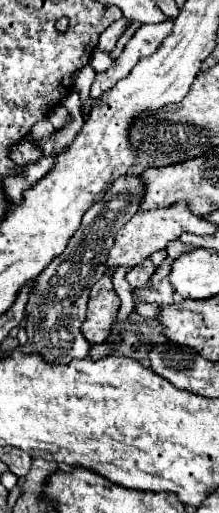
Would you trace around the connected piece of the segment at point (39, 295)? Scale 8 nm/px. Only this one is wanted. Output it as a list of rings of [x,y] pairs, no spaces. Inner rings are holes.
[[[119,177],[111,189],[103,195],[101,201],[97,201],[85,215],[83,221],[77,229],[77,233],[69,239],[69,245],[65,247],[65,251],[55,257],[37,277],[35,277],[35,287],[31,291],[29,297],[29,305],[27,305],[27,337],[29,341],[23,345],[23,353],[41,353],[43,357],[47,357],[47,361],[55,361],[55,363],[67,363],[73,359],[83,359],[89,353],[89,341],[83,337],[81,333],[81,325],[85,321],[85,311],[87,311],[87,299],[89,299],[89,289],[91,285],[95,285],[95,281],[99,281],[99,277],[103,277],[103,273],[107,271],[105,261],[107,261],[107,249],[111,249],[113,245],[113,237],[119,231],[121,225],[125,225],[137,211],[139,211],[139,201],[143,195],[143,183],[139,181],[139,177]]]

